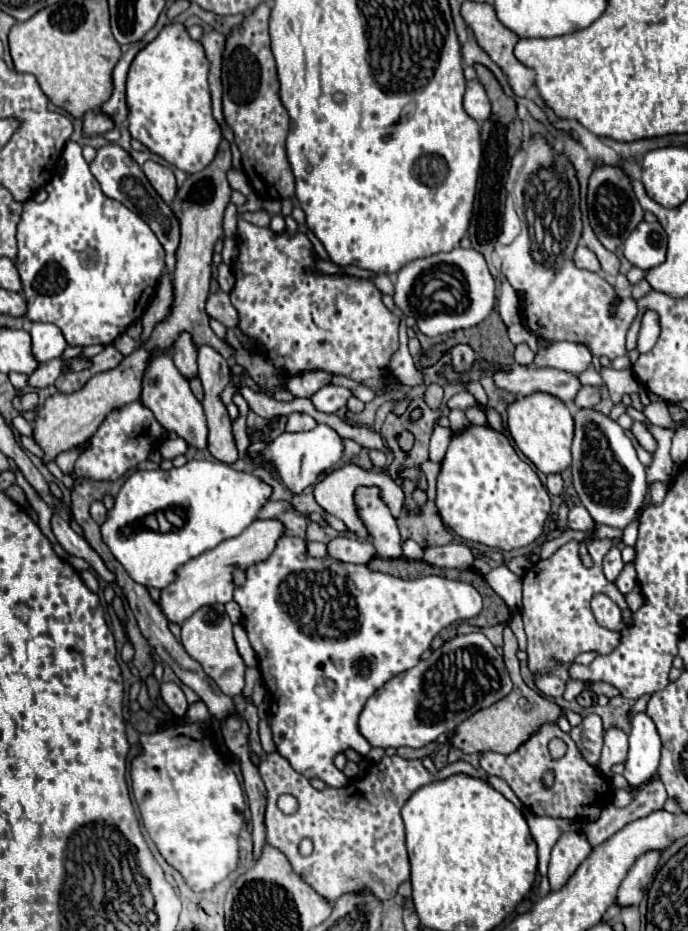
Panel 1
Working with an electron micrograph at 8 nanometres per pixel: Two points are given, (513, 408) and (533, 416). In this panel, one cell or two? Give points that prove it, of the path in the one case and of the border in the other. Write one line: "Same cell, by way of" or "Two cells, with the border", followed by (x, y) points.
Same cell, by way of (524, 413)

